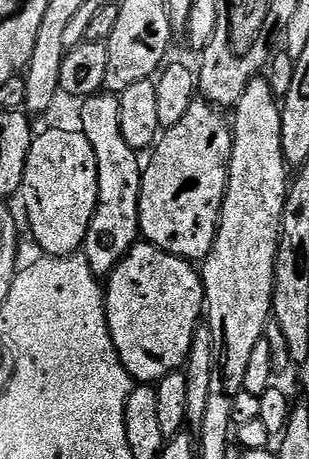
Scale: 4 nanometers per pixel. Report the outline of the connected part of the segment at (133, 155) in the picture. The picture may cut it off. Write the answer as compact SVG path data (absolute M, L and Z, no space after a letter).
M94 93L85 98L82 105L82 125L80 132L92 143L96 151L96 167L98 168L98 202L96 211L90 220L84 252L88 259L88 267L92 267L95 277L109 278L110 273L126 258L126 253L140 241L140 191L142 190L143 162L138 162L139 154L124 139L124 131L120 131L120 103L113 93Z

